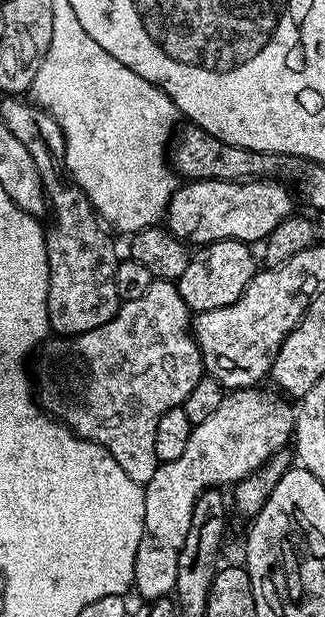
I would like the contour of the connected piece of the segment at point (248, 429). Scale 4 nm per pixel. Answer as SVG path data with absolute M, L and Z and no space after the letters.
M260 386L230 390L223 405L219 405L219 409L215 409L215 413L207 417L207 421L194 426L191 441L187 441L187 450L175 457L175 461L158 463L155 477L151 477L151 481L144 484L145 535L139 541L133 570L133 587L142 595L142 600L164 599L174 594L175 577L179 574L179 549L183 549L183 541L187 541L187 529L191 529L191 509L195 509L195 501L199 496L210 489L225 489L236 485L240 479L262 467L275 452L282 450L288 444L285 443L288 439L290 442L294 438L294 404L289 404L292 402L276 390L261 390Z

